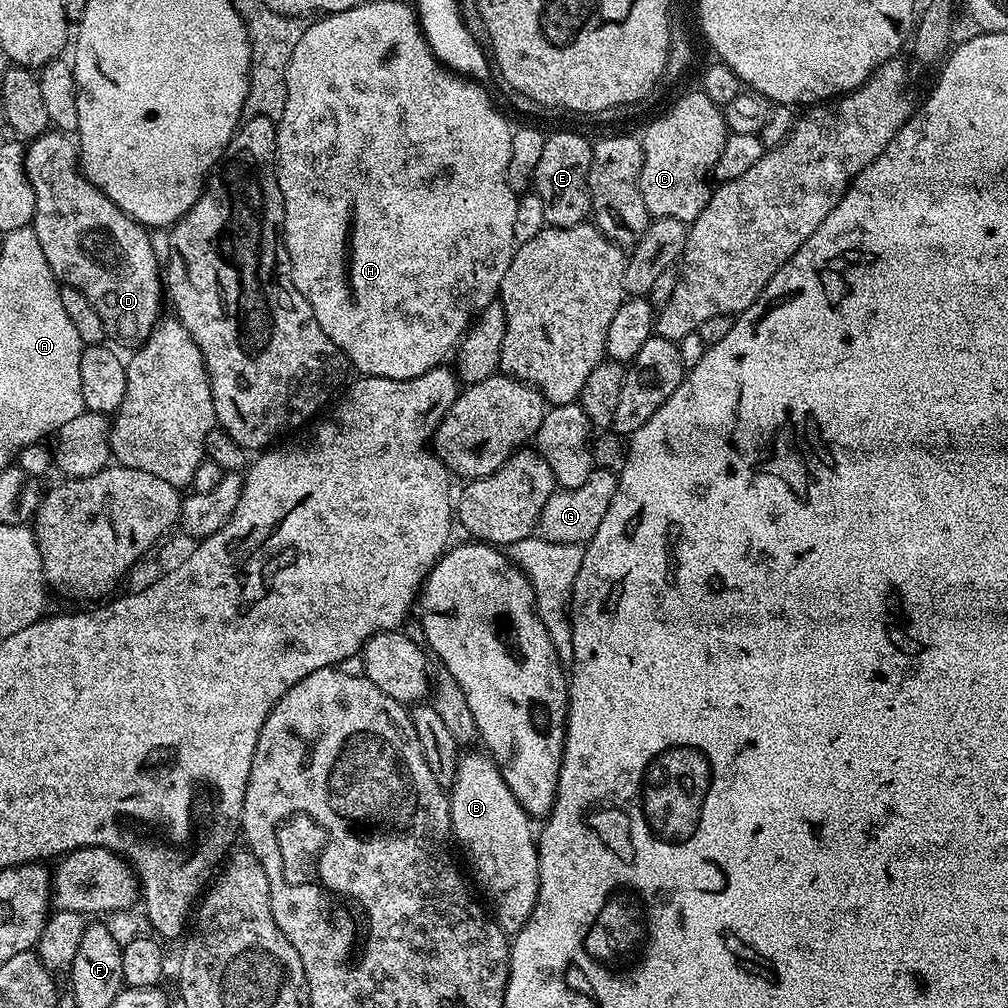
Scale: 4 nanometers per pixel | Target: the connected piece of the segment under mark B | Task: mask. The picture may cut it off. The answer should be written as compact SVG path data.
M476 752L460 757L460 763L456 766L456 780L450 789L448 809L452 815L452 834L455 843L460 843L460 848L464 851L469 866L472 867L471 879L474 884L476 879L475 887L477 889L480 887L484 891L483 899L496 925L509 934L520 932L534 910L540 885L540 850L534 828L532 832L533 817L529 816L527 810L518 802L518 798L514 798L510 786L506 786L491 756L487 754L479 756Z

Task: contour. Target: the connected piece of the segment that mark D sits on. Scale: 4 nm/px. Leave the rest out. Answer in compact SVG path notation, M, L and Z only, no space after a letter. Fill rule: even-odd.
M49 130L37 136L27 145L24 155L24 169L28 171L28 181L34 192L34 202L36 203L36 213L32 219L31 228L38 234L38 243L42 245L42 254L46 254L46 262L50 262L50 270L56 275L57 280L63 282L67 287L74 290L82 290L82 294L86 294L86 302L90 302L90 306L94 306L94 310L98 314L98 318L102 318L105 329L109 333L117 332L124 340L136 340L142 342L152 333L152 327L161 319L160 313L160 296L162 300L162 260L156 257L156 248L152 245L149 229L143 224L139 224L136 220L132 220L118 206L114 206L114 202L110 202L110 198L106 198L104 194L95 188L88 179L84 177L84 173L78 163L78 148L75 143L72 144L67 135L59 130Z

